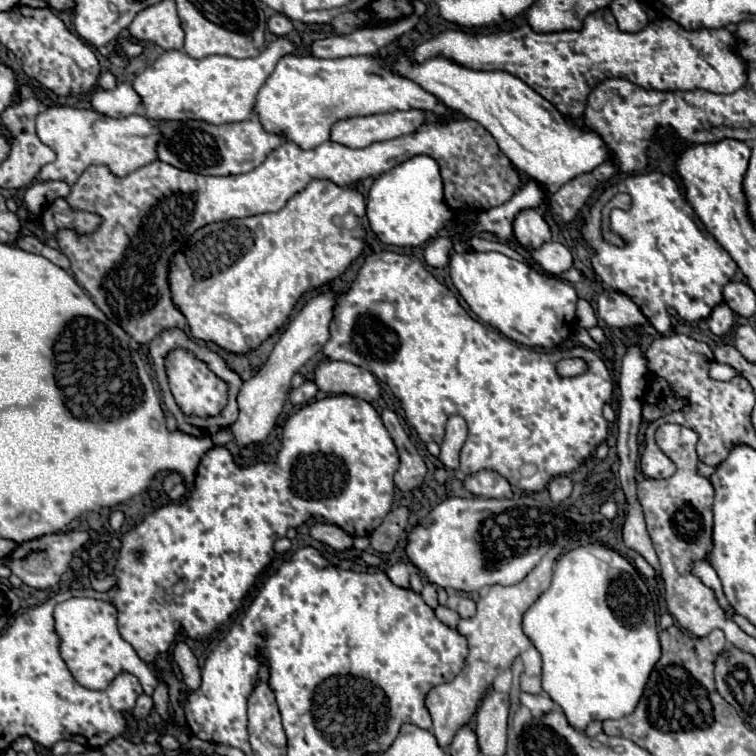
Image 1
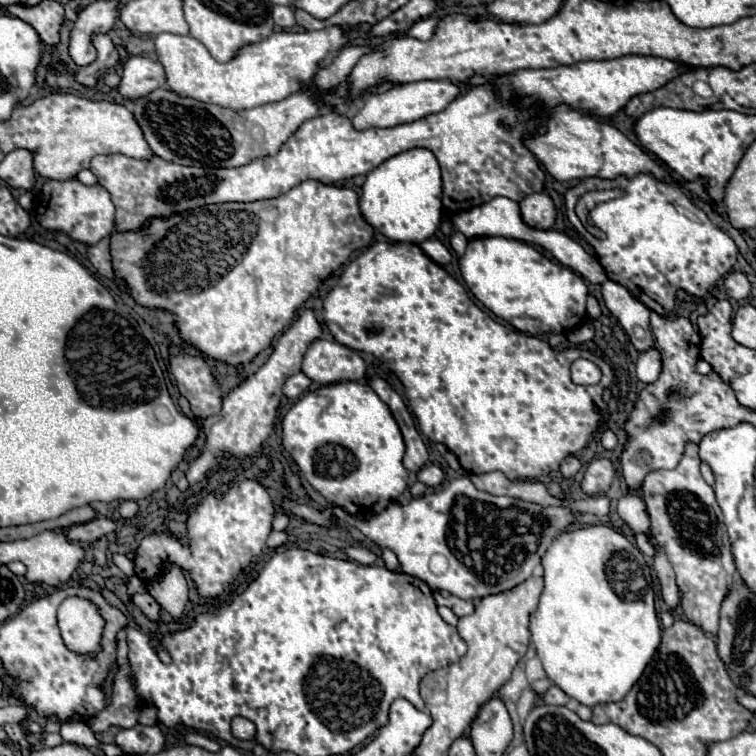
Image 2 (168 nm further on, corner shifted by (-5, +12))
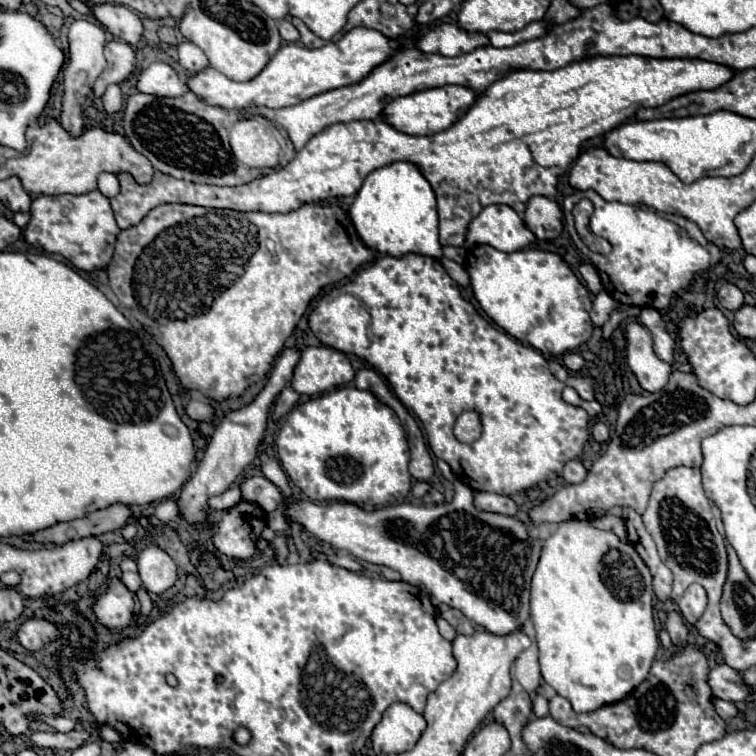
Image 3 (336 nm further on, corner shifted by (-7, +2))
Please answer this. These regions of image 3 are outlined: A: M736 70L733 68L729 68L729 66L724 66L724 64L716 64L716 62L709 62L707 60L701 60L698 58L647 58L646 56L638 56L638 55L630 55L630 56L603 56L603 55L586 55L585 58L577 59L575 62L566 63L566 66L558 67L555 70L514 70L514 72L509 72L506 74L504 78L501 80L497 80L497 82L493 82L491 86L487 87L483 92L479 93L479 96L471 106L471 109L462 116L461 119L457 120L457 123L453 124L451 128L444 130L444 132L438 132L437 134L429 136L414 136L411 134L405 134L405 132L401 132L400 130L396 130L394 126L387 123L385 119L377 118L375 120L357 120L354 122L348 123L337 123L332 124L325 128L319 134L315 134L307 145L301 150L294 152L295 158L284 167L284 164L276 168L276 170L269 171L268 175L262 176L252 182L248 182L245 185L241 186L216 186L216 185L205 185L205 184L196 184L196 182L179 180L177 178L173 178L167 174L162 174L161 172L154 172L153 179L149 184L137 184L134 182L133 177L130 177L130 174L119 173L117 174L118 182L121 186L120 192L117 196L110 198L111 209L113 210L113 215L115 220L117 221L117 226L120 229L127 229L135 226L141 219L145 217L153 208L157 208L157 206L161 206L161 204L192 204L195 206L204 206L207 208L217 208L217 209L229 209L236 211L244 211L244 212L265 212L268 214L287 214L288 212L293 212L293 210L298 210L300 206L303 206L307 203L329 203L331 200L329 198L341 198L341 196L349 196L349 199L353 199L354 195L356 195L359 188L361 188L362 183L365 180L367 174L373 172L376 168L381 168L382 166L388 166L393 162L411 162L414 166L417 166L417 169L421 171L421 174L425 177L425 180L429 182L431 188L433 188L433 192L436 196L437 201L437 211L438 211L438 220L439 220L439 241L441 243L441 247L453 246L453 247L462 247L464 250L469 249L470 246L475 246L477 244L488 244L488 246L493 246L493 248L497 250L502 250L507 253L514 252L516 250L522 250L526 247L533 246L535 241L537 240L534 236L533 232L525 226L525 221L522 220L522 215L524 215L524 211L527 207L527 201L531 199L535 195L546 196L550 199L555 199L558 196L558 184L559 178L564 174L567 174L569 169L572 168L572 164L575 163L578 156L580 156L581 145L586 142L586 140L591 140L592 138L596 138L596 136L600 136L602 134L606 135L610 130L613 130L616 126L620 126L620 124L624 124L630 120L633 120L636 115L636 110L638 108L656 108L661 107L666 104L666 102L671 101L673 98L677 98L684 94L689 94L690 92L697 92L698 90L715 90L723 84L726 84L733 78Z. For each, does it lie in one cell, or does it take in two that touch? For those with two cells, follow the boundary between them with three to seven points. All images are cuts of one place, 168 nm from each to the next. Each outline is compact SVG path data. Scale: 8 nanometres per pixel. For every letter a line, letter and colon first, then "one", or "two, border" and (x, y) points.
A: two, border (520, 216), (505, 203), (487, 205), (468, 224), (463, 247)

